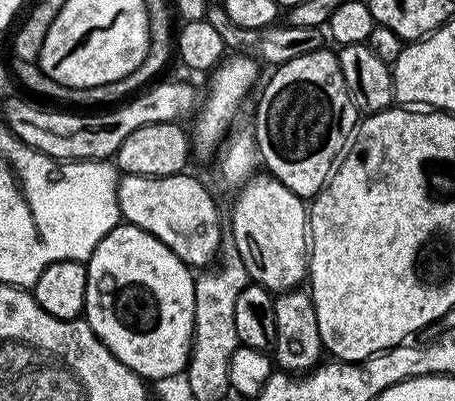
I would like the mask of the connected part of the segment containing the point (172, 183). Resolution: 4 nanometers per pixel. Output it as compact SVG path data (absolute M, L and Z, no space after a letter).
M189 174L178 176L119 177L118 206L125 221L158 238L183 264L204 270L220 255L222 222L216 200L200 180Z

